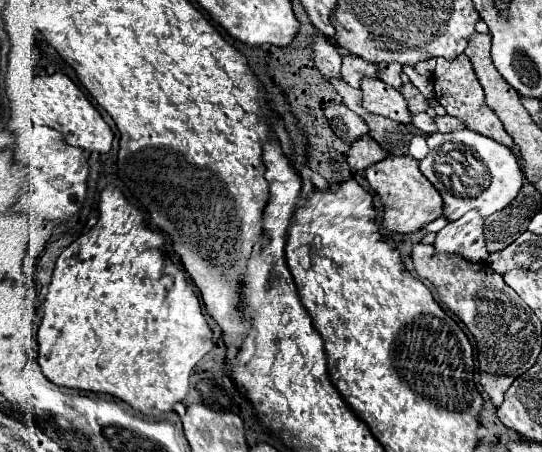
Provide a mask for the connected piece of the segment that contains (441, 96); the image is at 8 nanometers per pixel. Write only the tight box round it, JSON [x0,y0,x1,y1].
[433,54,519,158]

